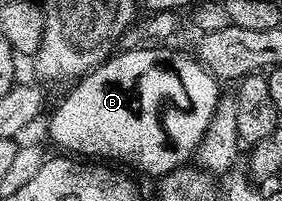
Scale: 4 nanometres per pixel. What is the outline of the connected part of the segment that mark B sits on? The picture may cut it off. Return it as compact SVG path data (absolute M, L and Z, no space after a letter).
M141 46L124 48L108 57L87 76L81 76L71 85L64 101L56 108L48 132L57 149L84 158L99 158L104 162L121 160L133 164L151 178L165 176L175 168L183 168L195 152L216 113L222 95L215 76L200 63L195 55L175 52L172 46Z

